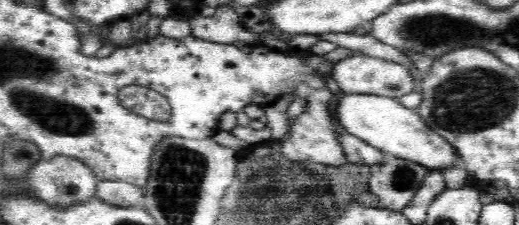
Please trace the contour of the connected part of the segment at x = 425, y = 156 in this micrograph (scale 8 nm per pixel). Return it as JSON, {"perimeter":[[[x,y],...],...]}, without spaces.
{"perimeter":[[[346,93],[337,106],[337,119],[344,132],[357,136],[372,147],[388,155],[418,163],[429,169],[445,170],[458,162],[458,151],[445,137],[430,130],[418,111],[406,108],[398,99],[378,95],[351,95]]]}

